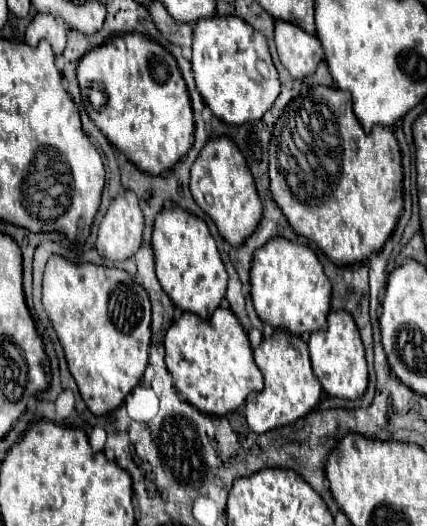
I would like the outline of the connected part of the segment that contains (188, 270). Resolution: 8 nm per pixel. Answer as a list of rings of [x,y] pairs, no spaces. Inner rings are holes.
[[[181,207],[163,209],[153,229],[153,249],[157,279],[171,301],[179,309],[195,313],[199,319],[211,317],[211,313],[221,305],[221,299],[225,297],[227,273],[205,221]]]

